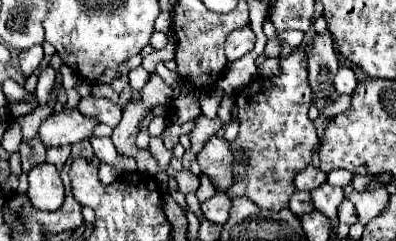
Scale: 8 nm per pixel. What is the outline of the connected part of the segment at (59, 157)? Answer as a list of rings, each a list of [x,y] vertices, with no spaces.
[[[62,146],[62,148],[48,148],[48,156],[46,162],[52,162],[58,170],[62,170],[66,158],[70,156],[70,146]]]

